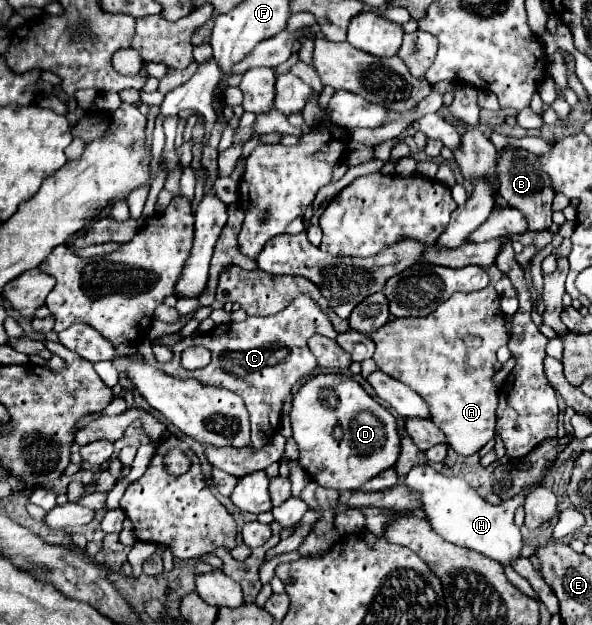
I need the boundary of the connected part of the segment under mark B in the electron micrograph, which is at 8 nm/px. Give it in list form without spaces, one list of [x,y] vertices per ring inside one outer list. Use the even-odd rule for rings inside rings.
[[[505,148],[499,152],[499,164],[497,164],[497,172],[501,176],[501,186],[499,186],[499,196],[513,208],[521,210],[529,222],[529,230],[533,232],[543,232],[549,230],[549,226],[553,224],[551,220],[551,202],[555,198],[553,188],[551,188],[551,180],[549,176],[545,176],[545,172],[541,170],[541,164],[537,160],[535,154],[527,152],[527,150],[515,150],[515,148]]]

